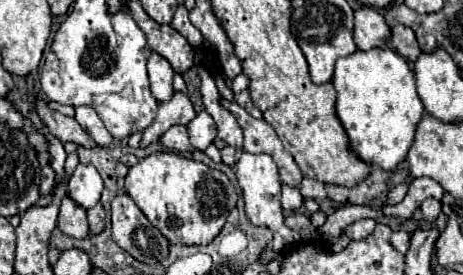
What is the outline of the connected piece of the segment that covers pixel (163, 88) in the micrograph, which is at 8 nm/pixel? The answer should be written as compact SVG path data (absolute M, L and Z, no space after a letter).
M153 52L149 58L149 64L147 64L147 70L149 70L151 92L153 92L155 100L167 102L167 98L171 98L171 94L175 94L175 90L173 90L173 74L175 72L173 72L171 64L163 56Z

